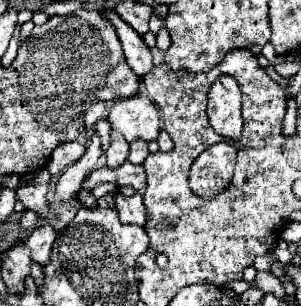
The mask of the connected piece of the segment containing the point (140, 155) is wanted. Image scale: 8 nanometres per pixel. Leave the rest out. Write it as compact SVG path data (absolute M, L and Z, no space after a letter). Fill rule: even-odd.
M136 139L130 143L130 153L128 153L128 161L130 163L144 163L148 157L148 143L144 139Z

